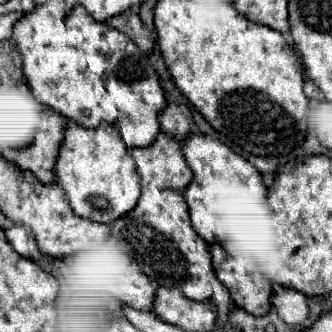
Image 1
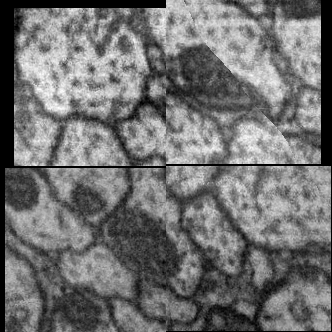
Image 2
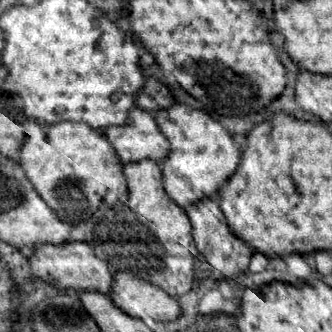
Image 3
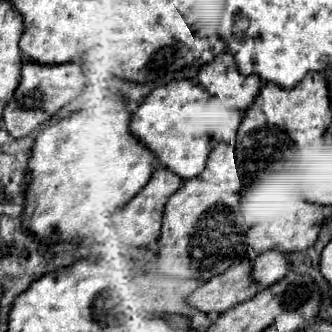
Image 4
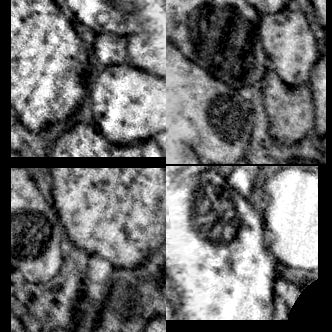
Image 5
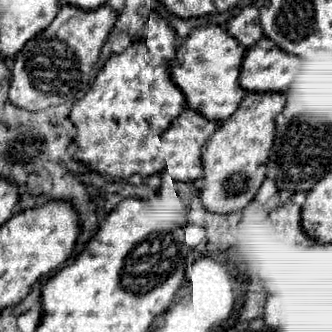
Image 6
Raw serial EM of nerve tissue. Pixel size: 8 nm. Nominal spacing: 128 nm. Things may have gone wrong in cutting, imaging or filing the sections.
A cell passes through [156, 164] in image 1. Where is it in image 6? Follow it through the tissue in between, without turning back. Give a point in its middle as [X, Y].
[266, 69]

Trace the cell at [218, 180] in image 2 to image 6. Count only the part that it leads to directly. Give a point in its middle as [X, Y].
[127, 125]

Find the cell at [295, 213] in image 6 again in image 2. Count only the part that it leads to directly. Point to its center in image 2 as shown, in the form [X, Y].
[156, 303]

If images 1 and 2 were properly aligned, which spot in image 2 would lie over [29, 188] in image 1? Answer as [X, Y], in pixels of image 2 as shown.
[31, 191]

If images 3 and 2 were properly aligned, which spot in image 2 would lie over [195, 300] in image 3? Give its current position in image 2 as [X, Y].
[194, 292]

